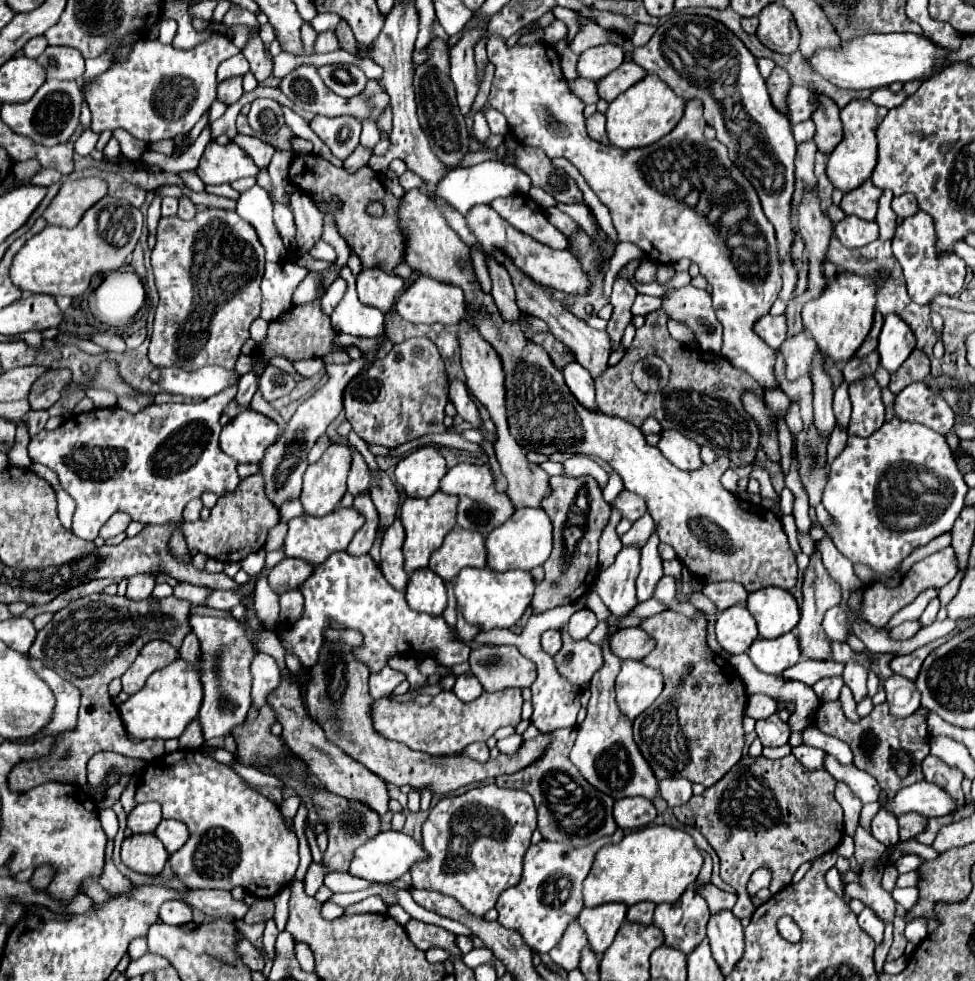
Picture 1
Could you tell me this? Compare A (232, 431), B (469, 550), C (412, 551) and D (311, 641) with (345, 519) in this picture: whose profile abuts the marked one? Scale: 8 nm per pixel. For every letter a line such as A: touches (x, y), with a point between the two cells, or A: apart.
A: apart
B: apart
C: apart
D: touches (329, 556)

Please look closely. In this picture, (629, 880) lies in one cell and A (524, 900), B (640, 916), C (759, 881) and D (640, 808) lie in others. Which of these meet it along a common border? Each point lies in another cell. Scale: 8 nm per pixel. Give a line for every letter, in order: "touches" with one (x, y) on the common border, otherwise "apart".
A: touches (591, 867)
B: touches (642, 902)
C: apart
D: touches (644, 826)

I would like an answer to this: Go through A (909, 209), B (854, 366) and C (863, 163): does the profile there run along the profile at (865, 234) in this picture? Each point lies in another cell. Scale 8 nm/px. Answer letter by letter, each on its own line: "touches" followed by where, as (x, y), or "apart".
A: apart
B: apart
C: apart

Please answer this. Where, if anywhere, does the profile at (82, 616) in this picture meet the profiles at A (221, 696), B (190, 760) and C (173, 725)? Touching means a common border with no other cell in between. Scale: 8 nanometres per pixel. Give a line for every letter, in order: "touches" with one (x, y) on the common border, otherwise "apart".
A: touches (188, 622)
B: touches (156, 758)
C: touches (127, 731)

